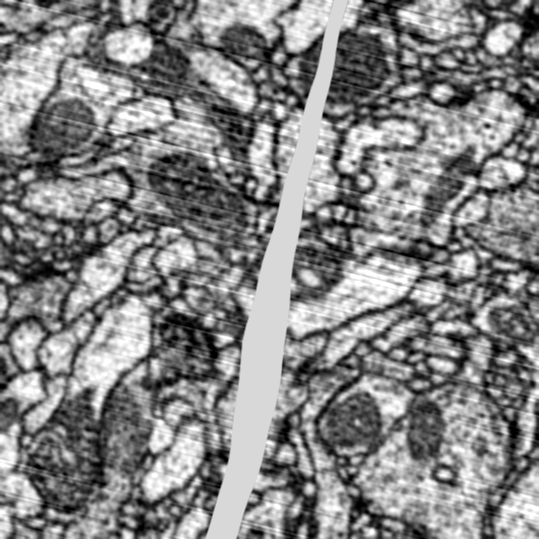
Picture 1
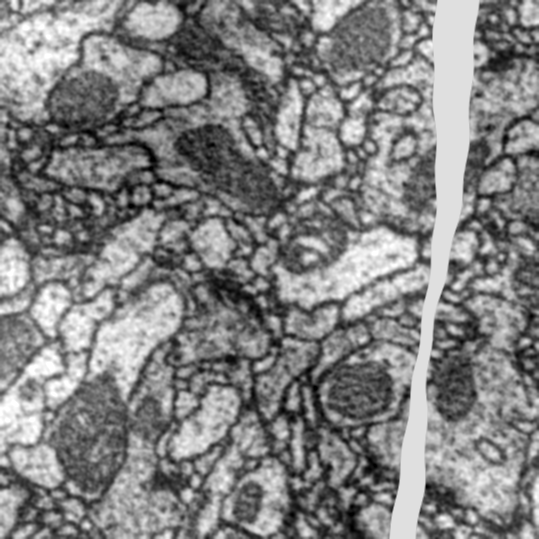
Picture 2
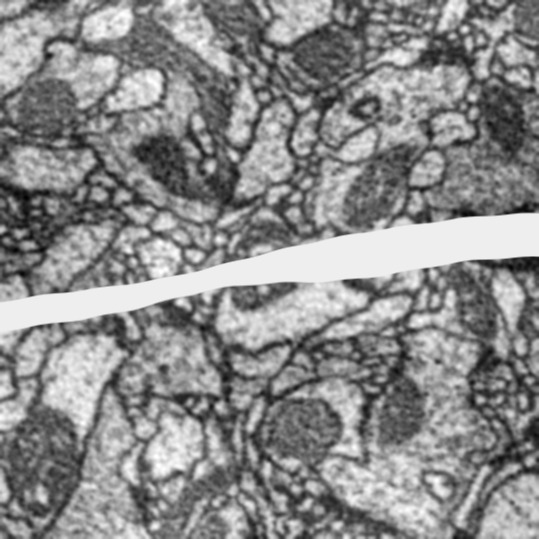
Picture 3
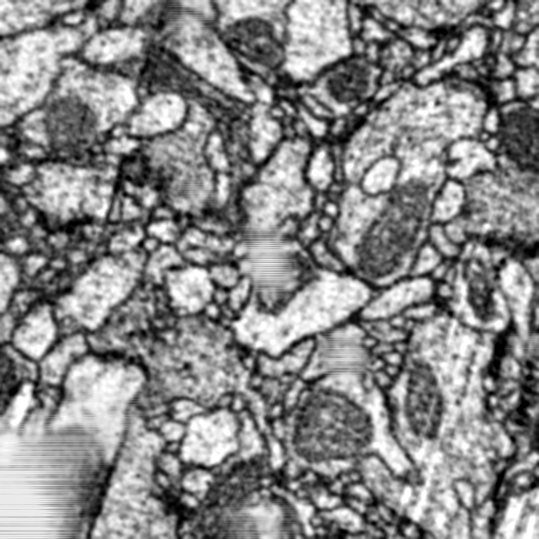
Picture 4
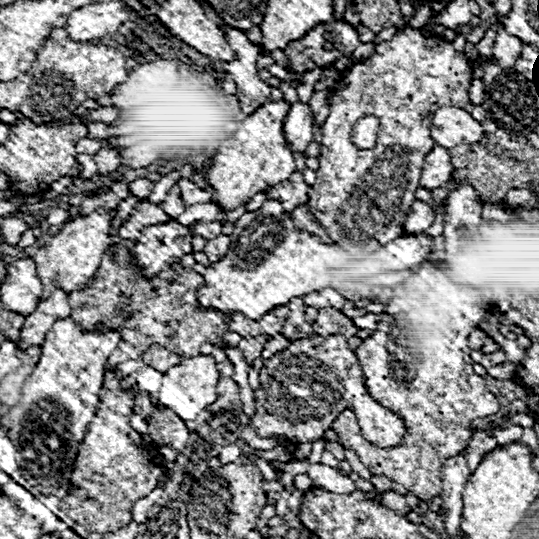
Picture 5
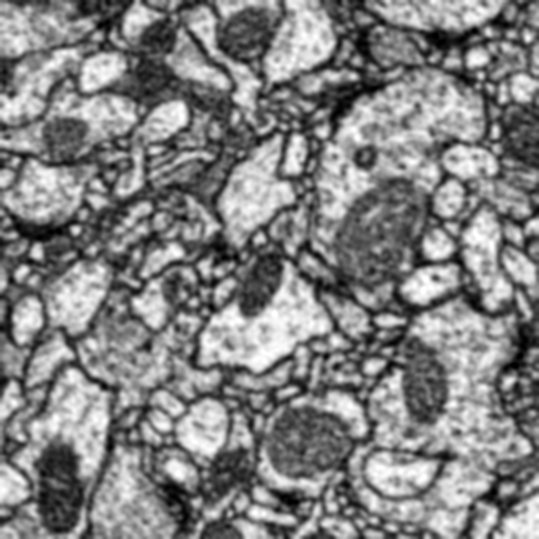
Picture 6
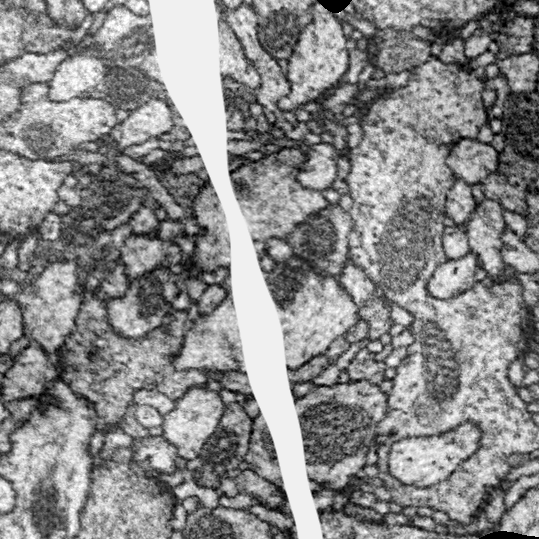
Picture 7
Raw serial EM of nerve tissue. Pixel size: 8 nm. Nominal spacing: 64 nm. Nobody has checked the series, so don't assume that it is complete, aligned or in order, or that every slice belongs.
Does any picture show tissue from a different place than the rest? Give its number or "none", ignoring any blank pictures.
none

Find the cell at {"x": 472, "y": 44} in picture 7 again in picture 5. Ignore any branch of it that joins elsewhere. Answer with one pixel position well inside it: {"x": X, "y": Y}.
{"x": 456, "y": 15}

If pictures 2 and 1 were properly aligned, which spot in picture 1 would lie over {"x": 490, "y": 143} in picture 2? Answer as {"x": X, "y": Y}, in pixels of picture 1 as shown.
{"x": 461, "y": 176}

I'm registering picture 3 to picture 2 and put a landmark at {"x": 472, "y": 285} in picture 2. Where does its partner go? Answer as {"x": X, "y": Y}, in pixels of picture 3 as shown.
{"x": 419, "y": 321}

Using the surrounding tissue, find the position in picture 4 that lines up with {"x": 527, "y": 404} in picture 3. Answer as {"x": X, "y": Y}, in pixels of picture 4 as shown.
{"x": 538, "y": 404}

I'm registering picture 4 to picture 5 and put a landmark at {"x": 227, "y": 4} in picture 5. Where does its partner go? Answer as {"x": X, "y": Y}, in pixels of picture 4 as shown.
{"x": 236, "y": 40}

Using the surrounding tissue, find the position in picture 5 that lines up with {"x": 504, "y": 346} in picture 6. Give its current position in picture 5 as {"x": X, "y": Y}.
{"x": 476, "y": 307}

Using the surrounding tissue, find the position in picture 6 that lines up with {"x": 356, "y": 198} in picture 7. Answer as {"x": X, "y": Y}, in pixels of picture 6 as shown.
{"x": 316, "y": 189}

